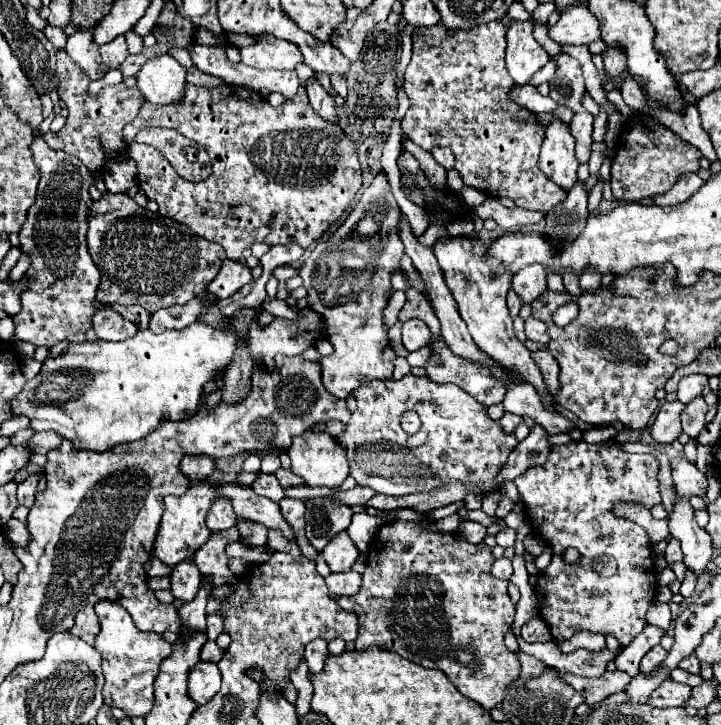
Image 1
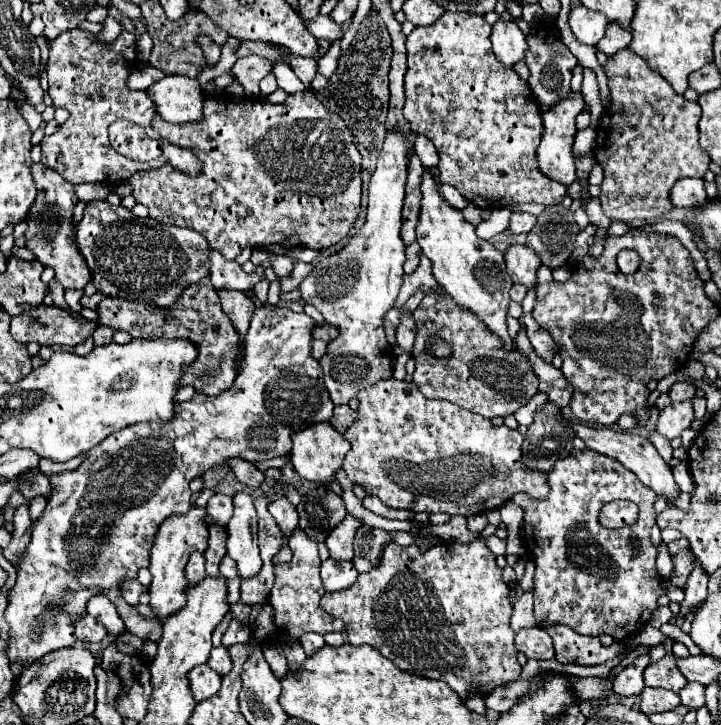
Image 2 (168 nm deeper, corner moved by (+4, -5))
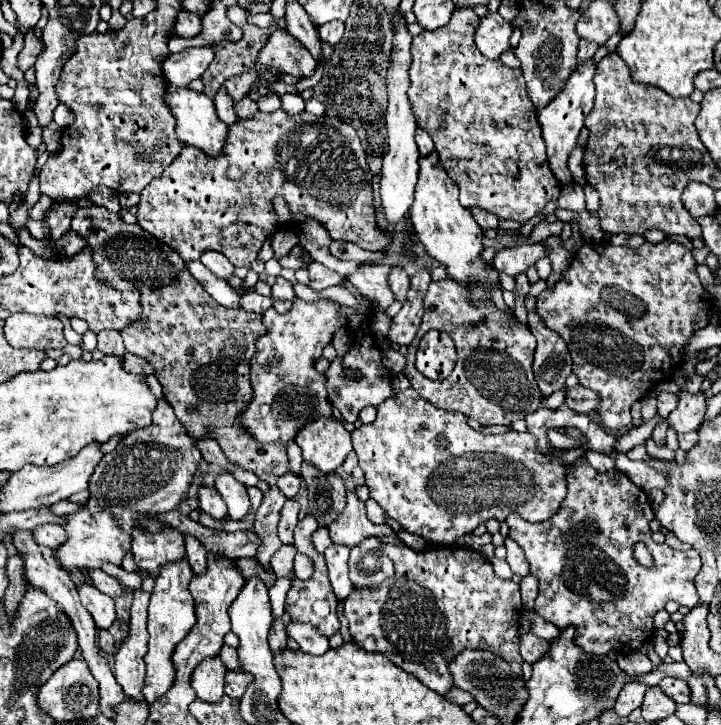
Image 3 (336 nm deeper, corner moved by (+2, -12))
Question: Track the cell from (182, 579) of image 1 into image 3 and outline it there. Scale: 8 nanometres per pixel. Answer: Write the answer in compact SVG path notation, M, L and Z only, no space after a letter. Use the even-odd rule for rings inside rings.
M186 534L186 554L188 554L188 562L190 562L190 568L194 570L194 574L202 574L206 568L208 552L194 534Z

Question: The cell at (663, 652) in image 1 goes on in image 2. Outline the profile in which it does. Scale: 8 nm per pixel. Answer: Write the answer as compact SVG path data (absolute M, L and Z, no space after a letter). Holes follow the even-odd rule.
M666 653L660 661L654 661L644 669L644 683L648 687L662 687L678 693L688 681L684 681L684 675L676 665L676 657Z

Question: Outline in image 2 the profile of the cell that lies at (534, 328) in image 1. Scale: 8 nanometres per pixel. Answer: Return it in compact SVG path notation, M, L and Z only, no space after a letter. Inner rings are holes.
M524 315L522 323L526 327L526 335L528 335L532 347L536 349L536 355L544 357L546 361L552 361L552 355L558 351L558 345L552 341L550 333L544 331L540 325L536 325L536 321L530 315Z

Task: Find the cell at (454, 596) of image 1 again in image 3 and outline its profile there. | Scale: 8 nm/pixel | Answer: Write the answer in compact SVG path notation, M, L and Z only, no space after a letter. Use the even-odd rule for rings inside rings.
M384 542L384 554L392 558L396 574L388 578L376 590L354 590L344 602L344 616L350 622L350 634L354 642L368 652L380 652L398 668L416 676L424 686L438 694L446 694L452 688L448 662L454 654L464 648L492 650L494 654L508 660L518 676L522 676L522 656L518 650L520 634L520 586L512 580L502 580L494 574L492 564L478 552L470 548L454 546L436 546L424 552L414 552L406 546L396 546Z

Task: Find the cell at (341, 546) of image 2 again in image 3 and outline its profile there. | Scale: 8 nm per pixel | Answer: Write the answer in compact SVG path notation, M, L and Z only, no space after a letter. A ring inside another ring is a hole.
M348 492L346 498L348 498L348 504L346 504L344 512L328 528L334 544L346 544L348 548L354 548L358 542L362 542L368 536L380 538L380 536L396 534L390 526L386 526L386 524L376 526L366 518L364 502L356 496L356 492Z

